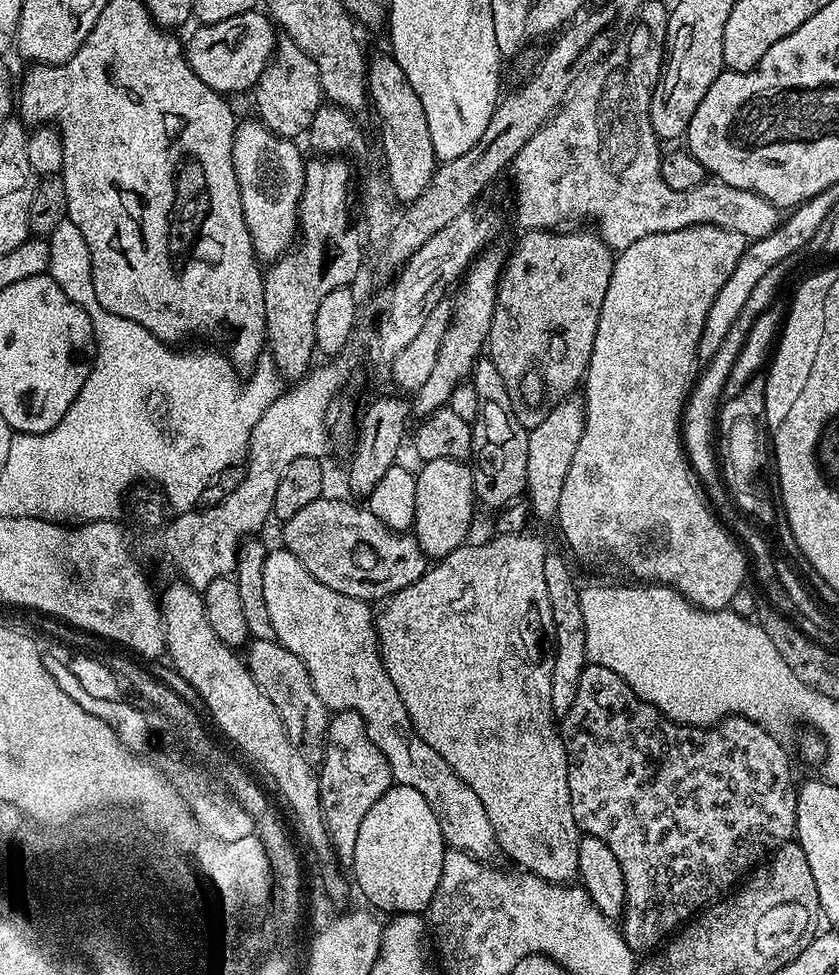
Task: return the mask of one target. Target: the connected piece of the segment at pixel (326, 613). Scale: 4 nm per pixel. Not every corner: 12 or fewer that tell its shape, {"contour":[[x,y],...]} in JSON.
{"contour":[[269,551],[274,634],[333,713],[356,712],[449,849],[495,861],[478,794],[414,730],[374,612]]}

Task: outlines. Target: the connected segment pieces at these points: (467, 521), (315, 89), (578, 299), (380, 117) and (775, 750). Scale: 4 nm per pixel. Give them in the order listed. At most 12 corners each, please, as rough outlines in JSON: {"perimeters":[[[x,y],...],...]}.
{"perimeters":[[[450,458],[416,472],[414,535],[449,556],[472,528],[472,469]],[[287,38],[254,95],[261,124],[303,137],[322,103],[318,66]],[[523,233],[486,345],[531,429],[581,387],[614,253]],[[387,51],[367,57],[386,179],[416,200],[438,163],[426,110]],[[589,663],[570,810],[663,945],[796,835],[781,741]]]}

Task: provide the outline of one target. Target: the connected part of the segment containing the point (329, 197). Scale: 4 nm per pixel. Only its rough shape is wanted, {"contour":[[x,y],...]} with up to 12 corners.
{"contour":[[305,163],[298,243],[264,272],[266,348],[307,376],[314,318],[359,274],[351,163]]}

